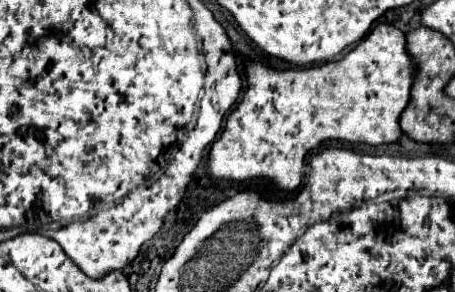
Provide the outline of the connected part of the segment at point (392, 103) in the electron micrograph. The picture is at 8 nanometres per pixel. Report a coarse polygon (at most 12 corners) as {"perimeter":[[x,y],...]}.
{"perimeter":[[376,25],[338,61],[246,61],[214,179],[302,181],[324,141],[396,143],[416,63]]}

